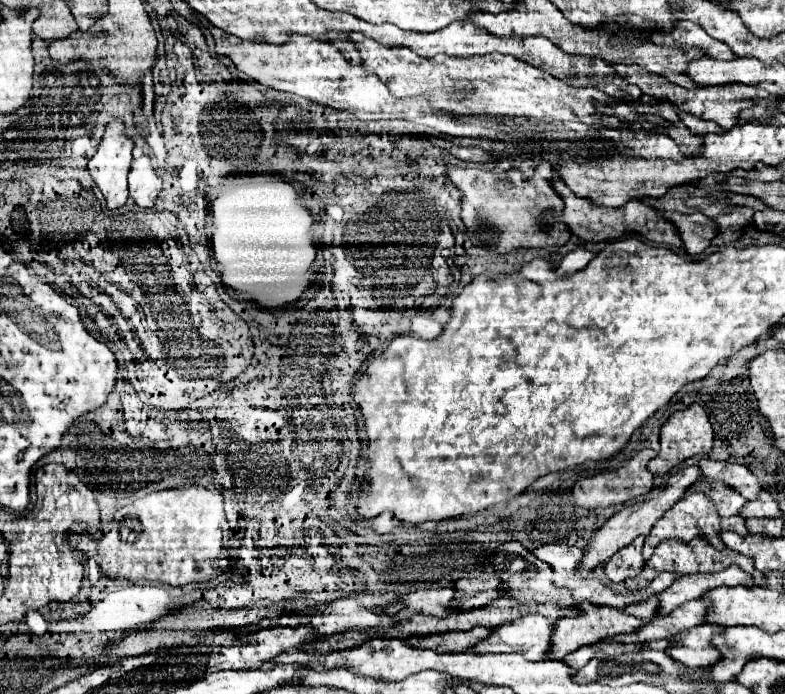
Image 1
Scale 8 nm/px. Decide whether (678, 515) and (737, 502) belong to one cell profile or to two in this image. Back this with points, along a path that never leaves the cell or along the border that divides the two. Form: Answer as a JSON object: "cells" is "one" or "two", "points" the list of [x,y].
{"cells":"two","points":[[687,494],[706,494],[706,497],[713,501],[721,518],[730,518],[738,515]]}

